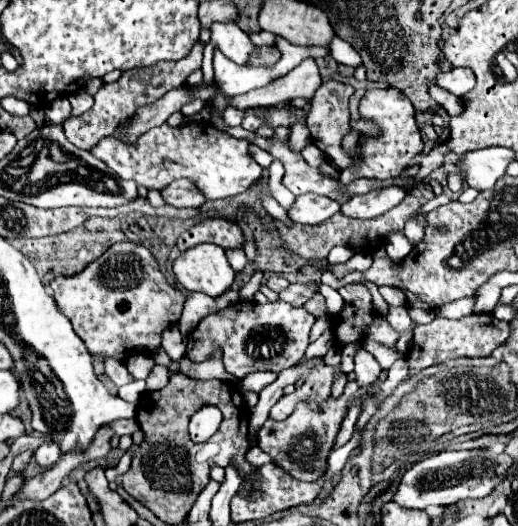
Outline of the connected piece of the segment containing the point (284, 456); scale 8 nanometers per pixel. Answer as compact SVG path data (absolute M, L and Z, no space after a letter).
M348 381L344 393L334 399L332 395L322 401L298 401L296 409L284 421L266 421L266 425L258 433L258 447L266 451L274 463L290 473L298 481L320 481L328 469L328 457L332 453L336 435L346 417L348 399L358 391L356 381Z

